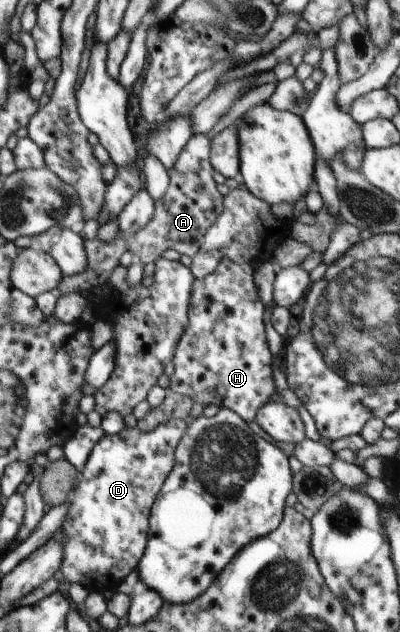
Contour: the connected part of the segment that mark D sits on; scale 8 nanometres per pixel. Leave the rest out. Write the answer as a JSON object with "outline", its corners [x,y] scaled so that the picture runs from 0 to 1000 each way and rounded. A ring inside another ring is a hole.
{"outline":[[[428,661],[370,684],[355,684],[343,674],[313,676],[293,687],[263,687],[238,703],[180,780],[175,804],[150,840],[160,869],[150,900],[168,919],[203,922],[223,937],[293,937],[295,926],[340,900],[365,867],[383,793],[433,742],[435,717],[468,674],[463,665]]]}

